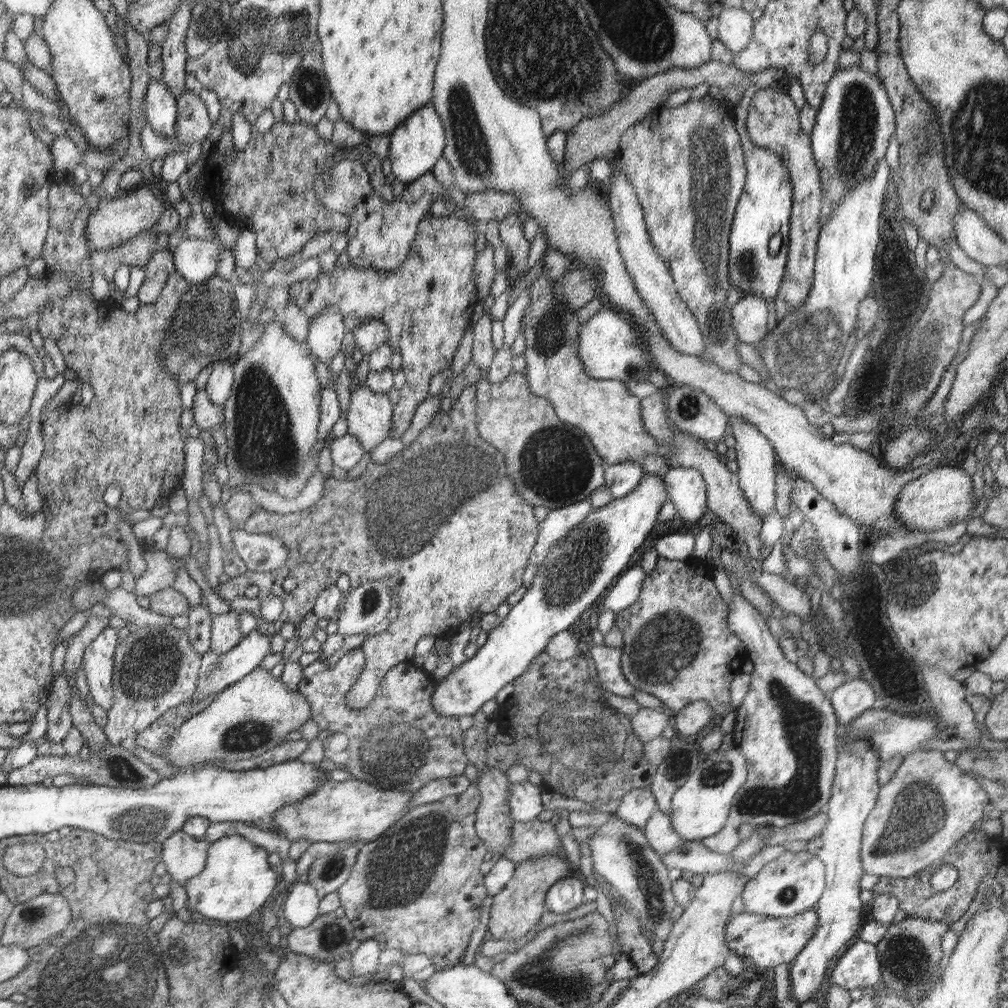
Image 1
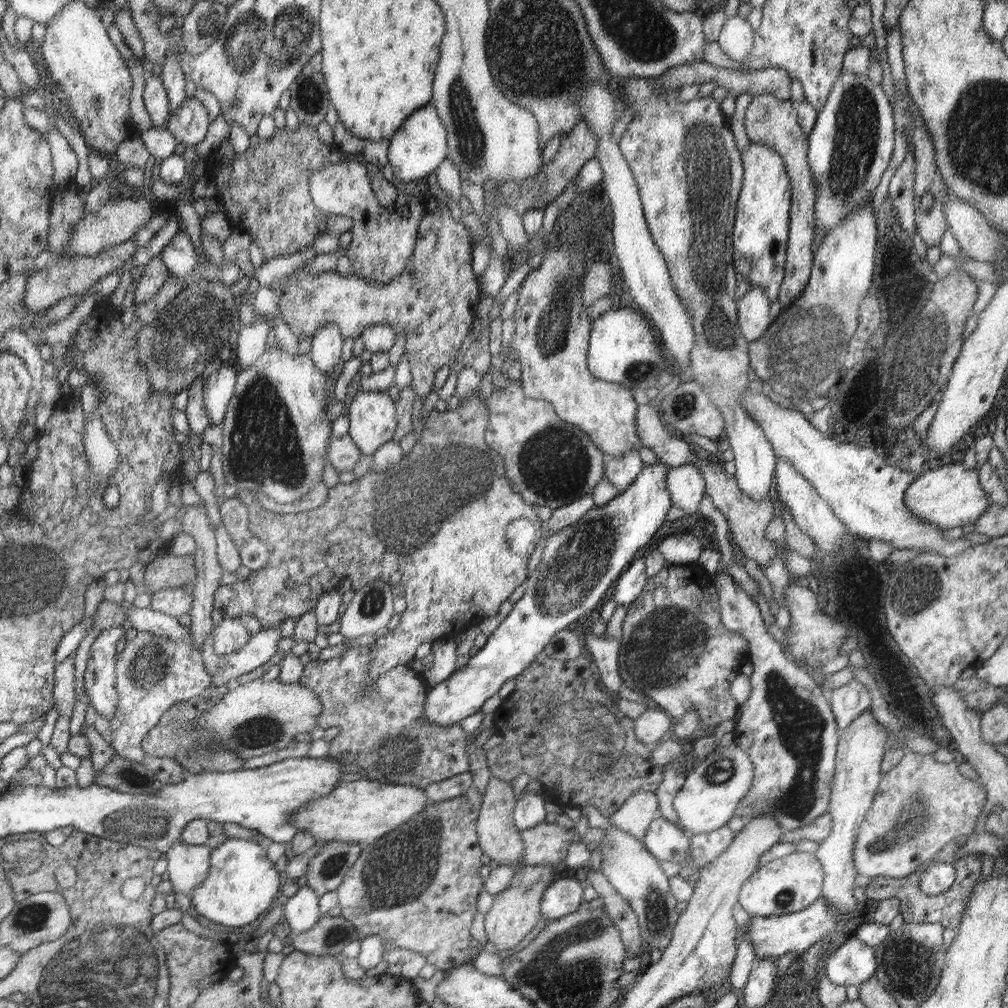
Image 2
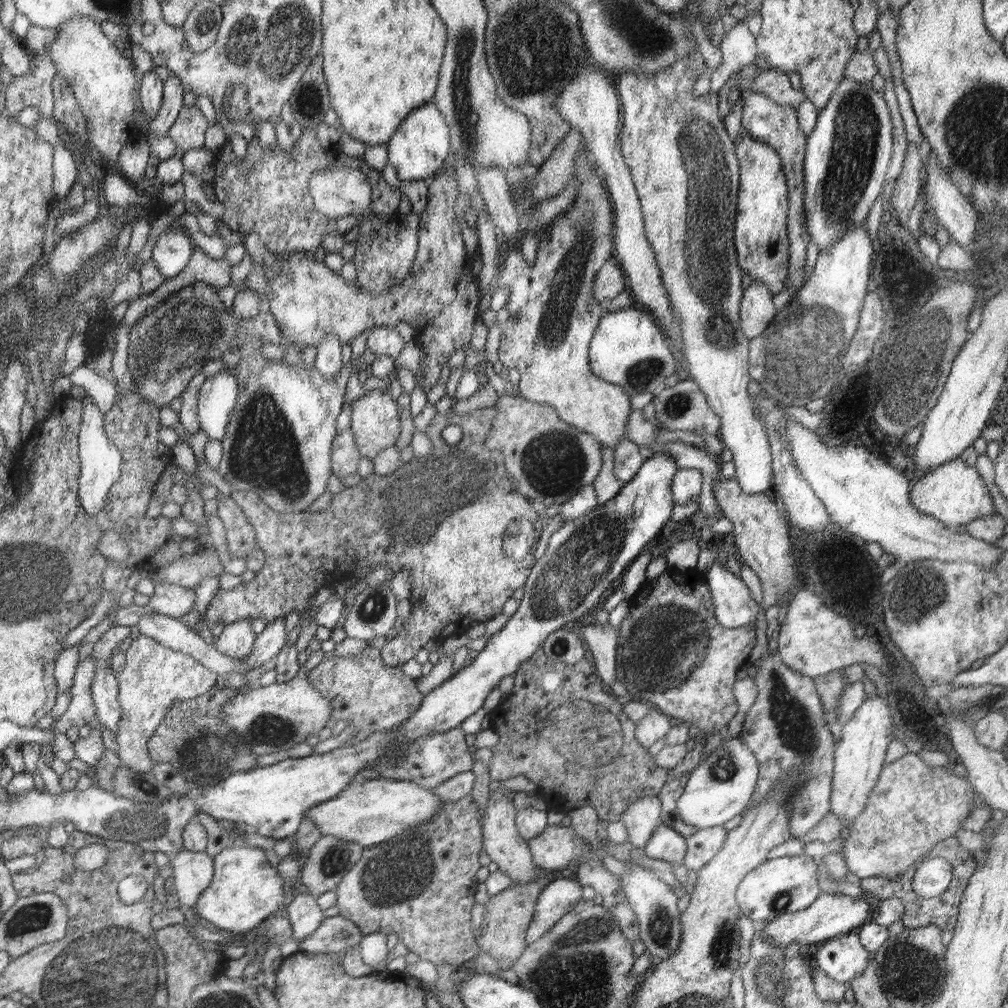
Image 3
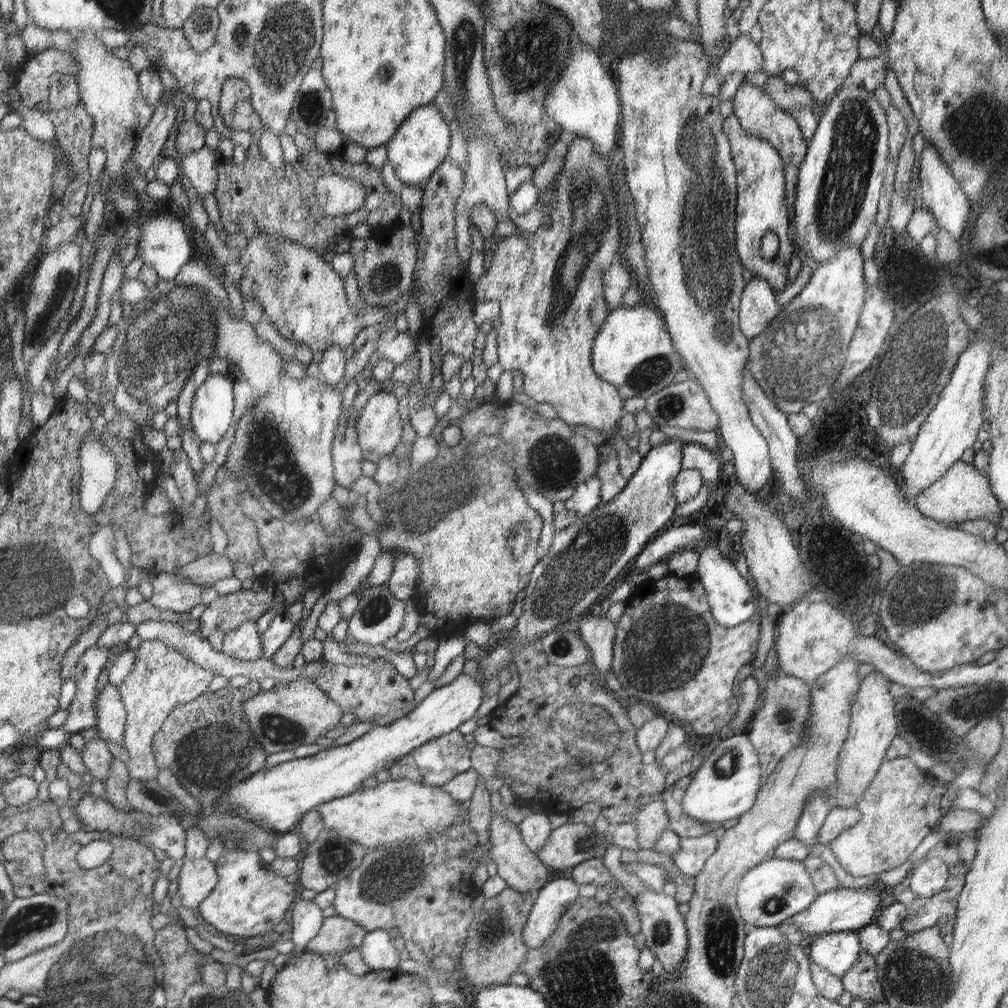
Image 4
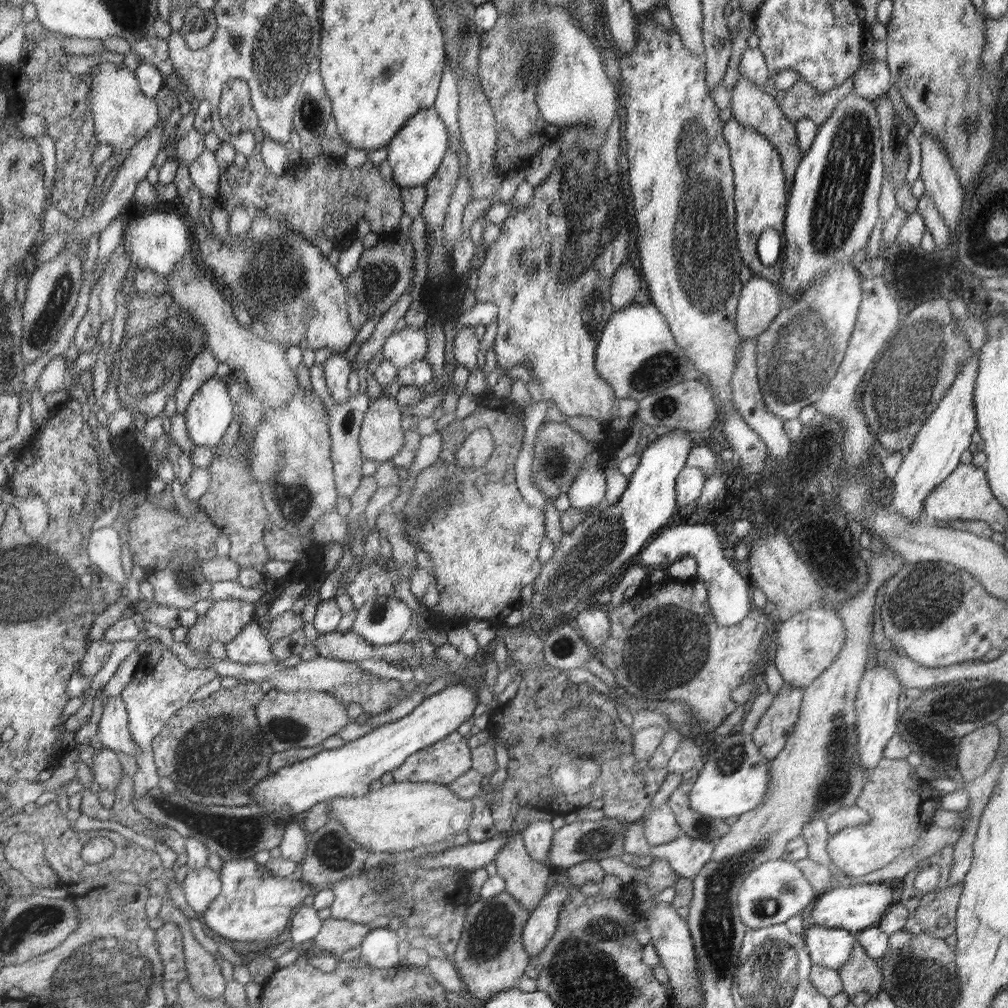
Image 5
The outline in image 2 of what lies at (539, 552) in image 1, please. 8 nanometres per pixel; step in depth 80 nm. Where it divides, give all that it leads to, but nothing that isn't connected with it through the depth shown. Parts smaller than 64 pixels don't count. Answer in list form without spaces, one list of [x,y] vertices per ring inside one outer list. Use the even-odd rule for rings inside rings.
[[[592,493],[583,494],[570,504],[553,509],[551,517],[544,522],[544,531],[553,535],[570,524],[578,522],[595,505]]]

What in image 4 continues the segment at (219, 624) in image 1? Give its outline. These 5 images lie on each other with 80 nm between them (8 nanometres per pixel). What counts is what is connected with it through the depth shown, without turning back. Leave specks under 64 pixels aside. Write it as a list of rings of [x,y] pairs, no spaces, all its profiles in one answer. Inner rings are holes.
[[[254,621],[243,622],[238,628],[226,632],[221,651],[236,660],[255,661],[263,656],[258,628]]]

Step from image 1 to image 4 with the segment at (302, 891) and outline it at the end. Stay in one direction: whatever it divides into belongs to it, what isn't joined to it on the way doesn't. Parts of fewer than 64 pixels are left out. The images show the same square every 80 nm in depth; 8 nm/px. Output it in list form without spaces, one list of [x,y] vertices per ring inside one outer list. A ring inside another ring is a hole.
[[[299,900],[295,903],[292,917],[292,942],[295,949],[290,954],[280,953],[273,960],[278,971],[300,953],[305,951],[306,945],[320,932],[324,916],[322,909],[313,900]]]

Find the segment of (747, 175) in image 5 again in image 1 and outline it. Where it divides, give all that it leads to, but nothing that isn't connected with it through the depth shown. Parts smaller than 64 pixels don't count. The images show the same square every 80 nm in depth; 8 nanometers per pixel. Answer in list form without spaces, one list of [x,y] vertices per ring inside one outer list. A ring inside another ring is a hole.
[[[756,86],[746,88],[738,104],[732,107],[735,127],[741,137],[747,173],[744,192],[740,195],[734,214],[734,230],[730,232],[729,276],[730,282],[741,288],[745,295],[760,295],[764,300],[772,302],[785,279],[790,218],[794,204],[793,186],[789,179],[789,169],[781,155],[758,146],[749,137],[749,106],[757,90]],[[773,236],[782,236],[783,241],[776,256],[772,256],[768,251],[768,244]]]

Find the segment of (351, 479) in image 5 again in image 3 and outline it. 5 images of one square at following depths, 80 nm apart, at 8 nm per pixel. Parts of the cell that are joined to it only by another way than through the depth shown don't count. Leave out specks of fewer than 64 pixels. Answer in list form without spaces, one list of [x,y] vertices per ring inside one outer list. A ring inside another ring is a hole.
[[[351,428],[337,433],[332,443],[332,472],[341,480],[364,470],[363,459]]]

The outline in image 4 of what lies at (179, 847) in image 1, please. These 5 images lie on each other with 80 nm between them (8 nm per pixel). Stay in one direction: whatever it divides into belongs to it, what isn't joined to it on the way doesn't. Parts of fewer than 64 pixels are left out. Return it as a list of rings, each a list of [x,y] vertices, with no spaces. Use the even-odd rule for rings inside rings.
[[[184,856],[182,859],[184,863],[178,877],[177,890],[182,896],[180,903],[197,911],[219,884],[217,866],[206,857],[190,860]]]

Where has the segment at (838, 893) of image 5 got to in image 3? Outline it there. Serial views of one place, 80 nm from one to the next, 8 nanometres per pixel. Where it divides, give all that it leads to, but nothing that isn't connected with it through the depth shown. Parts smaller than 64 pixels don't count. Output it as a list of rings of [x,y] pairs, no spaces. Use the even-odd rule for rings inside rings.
[[[822,892],[808,908],[798,912],[784,913],[767,922],[758,931],[763,937],[776,943],[779,947],[786,948],[790,942],[796,940],[800,946],[808,944],[813,948],[818,943],[828,941],[839,934],[846,934],[846,932],[862,926],[864,920],[870,916],[870,905],[864,900],[864,896],[854,897],[852,900],[850,895]]]

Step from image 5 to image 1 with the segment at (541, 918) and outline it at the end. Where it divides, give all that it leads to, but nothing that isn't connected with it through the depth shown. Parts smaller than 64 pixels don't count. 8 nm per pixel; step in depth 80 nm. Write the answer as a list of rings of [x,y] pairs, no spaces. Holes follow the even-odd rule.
[[[577,877],[558,879],[545,896],[546,910],[556,914],[566,914],[582,904],[582,888],[584,884]]]

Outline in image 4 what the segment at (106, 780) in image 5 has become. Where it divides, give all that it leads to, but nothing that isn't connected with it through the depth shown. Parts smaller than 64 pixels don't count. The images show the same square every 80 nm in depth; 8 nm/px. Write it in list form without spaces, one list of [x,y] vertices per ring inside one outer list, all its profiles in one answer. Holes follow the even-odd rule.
[[[100,733],[95,734],[96,736],[85,744],[80,756],[93,778],[102,781],[109,777],[109,768],[114,757],[108,749],[107,742],[100,737]]]

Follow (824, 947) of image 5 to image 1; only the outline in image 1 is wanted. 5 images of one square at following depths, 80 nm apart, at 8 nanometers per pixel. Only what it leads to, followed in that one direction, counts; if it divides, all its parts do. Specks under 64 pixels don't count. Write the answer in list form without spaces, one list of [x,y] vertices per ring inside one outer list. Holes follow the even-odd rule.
[[[857,939],[831,970],[830,980],[849,991],[872,989],[881,980],[881,967],[876,945]]]

